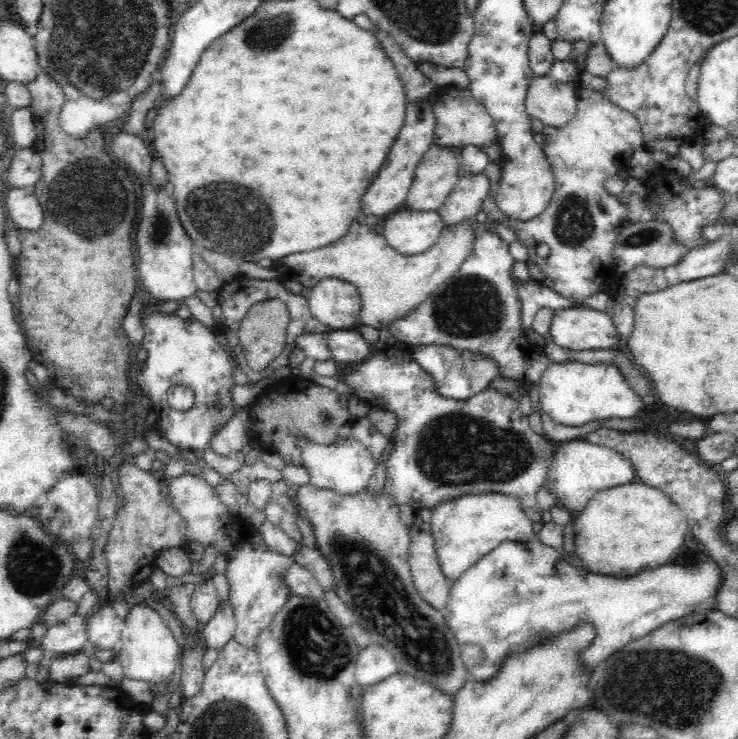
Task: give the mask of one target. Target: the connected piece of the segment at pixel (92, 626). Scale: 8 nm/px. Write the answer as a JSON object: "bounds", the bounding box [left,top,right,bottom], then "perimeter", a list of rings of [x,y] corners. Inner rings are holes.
{"bounds":[87,604,125,650],"perimeter":[[[111,604],[87,617],[87,640],[99,650],[119,647],[125,620],[118,617]]]}

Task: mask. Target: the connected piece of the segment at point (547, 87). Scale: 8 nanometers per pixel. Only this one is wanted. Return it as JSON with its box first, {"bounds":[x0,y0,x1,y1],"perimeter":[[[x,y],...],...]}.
{"bounds":[525,74,577,128],"perimeter":[[[547,74],[534,77],[526,93],[525,107],[526,112],[531,118],[540,120],[545,126],[560,128],[570,124],[574,120],[577,110],[577,96],[575,96],[575,81],[566,84],[552,80]]]}

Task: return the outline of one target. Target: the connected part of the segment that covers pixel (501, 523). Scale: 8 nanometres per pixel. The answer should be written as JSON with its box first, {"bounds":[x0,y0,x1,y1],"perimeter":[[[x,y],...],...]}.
{"bounds":[429,491,538,582],"perimeter":[[[492,491],[465,494],[439,503],[432,509],[429,523],[440,570],[450,582],[456,580],[462,572],[502,542],[526,542],[538,537],[532,527],[532,520],[522,508],[521,501],[513,496]]]}

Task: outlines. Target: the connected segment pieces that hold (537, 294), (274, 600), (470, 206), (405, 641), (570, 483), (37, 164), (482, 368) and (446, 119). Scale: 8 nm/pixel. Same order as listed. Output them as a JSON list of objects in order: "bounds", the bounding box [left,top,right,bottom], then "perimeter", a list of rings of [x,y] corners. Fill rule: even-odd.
[{"bounds":[514,279,576,331],"perimeter":[[[537,279],[524,280],[524,282],[514,281],[516,281],[516,292],[522,303],[521,324],[525,331],[531,328],[540,307],[554,310],[576,307],[574,299],[567,299],[556,291],[542,286]]]},{"bounds":[166,473,294,648],"perimeter":[[[184,473],[178,478],[172,478],[166,496],[186,523],[184,547],[187,548],[191,542],[198,542],[204,548],[214,544],[216,554],[222,554],[226,559],[225,575],[231,588],[229,602],[235,618],[233,637],[238,644],[255,648],[259,632],[267,628],[274,615],[293,594],[284,582],[284,576],[294,559],[270,548],[257,530],[241,518],[236,518],[202,475]]]},{"bounds":[437,171,489,227],"perimeter":[[[484,171],[475,175],[464,174],[459,178],[444,204],[437,208],[444,227],[452,227],[461,220],[475,217],[484,199],[489,196],[489,188],[488,175]]]},{"bounds":[293,483,468,696],"perimeter":[[[308,483],[297,490],[293,502],[313,526],[316,548],[330,563],[336,579],[334,591],[354,613],[354,621],[369,632],[371,642],[388,650],[400,671],[427,682],[448,696],[454,696],[468,680],[468,672],[460,658],[458,642],[450,632],[442,611],[432,607],[430,603],[427,604],[414,586],[408,564],[409,528],[400,523],[398,504],[385,490],[377,494],[367,489],[365,498],[360,497],[360,493],[342,496],[328,488],[318,488]]]},{"bounds":[547,440,637,513],"perimeter":[[[570,440],[555,444],[555,452],[548,469],[547,490],[560,498],[560,504],[573,513],[581,511],[597,493],[637,480],[634,465],[618,452],[592,444],[586,440]]]},{"bounds":[5,147,42,188],"perimeter":[[[33,147],[20,149],[10,160],[11,164],[5,173],[6,184],[11,188],[34,187],[42,176],[42,159]]]},{"bounds":[411,345,499,400],"perimeter":[[[416,345],[411,347],[413,358],[425,372],[432,373],[438,393],[444,397],[466,400],[474,394],[483,392],[491,381],[499,378],[497,364],[484,355],[460,353],[447,345]],[[478,356],[480,360],[475,360]]]},{"bounds":[433,87,498,148],"perimeter":[[[453,87],[436,88],[439,91],[438,100],[433,103],[436,127],[434,128],[434,143],[441,147],[462,148],[468,145],[487,148],[498,141],[498,135],[493,119],[472,95],[468,89],[456,89]]]}]

